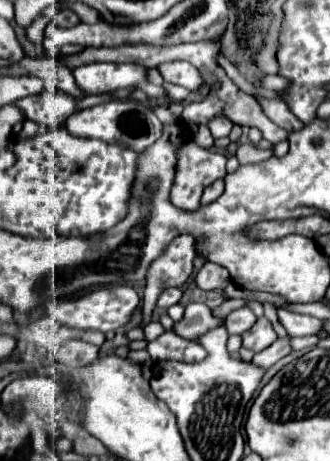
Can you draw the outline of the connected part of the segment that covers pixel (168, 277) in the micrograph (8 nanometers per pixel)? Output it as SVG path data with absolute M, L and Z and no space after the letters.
M178 235L168 243L164 255L156 257L156 261L152 261L148 269L142 311L152 311L162 291L170 287L182 287L188 281L188 277L192 275L194 257L196 251L192 235Z

